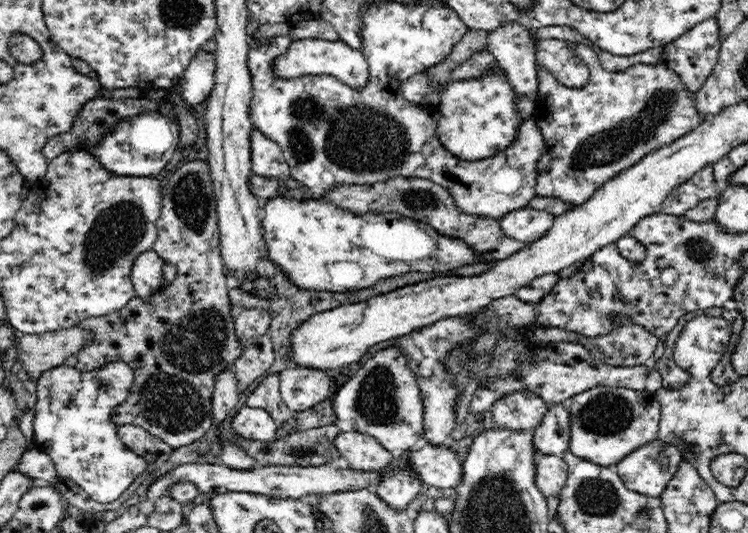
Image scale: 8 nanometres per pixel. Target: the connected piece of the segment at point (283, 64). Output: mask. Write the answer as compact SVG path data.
M303 38L294 40L286 54L278 58L274 71L282 79L301 78L303 75L330 75L351 90L364 90L370 78L369 65L361 50L347 46L342 39L330 42L326 39Z

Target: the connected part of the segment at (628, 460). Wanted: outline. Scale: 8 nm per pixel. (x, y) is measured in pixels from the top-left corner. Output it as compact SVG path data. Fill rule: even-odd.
M654 439L639 446L614 466L621 481L630 490L658 498L677 473L682 459L678 447L662 439Z

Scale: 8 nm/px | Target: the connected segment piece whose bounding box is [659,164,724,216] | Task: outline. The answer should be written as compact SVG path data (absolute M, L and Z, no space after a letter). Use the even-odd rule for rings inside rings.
M708 164L696 174L692 174L687 182L672 190L660 204L659 212L682 216L686 210L694 208L700 201L717 198L723 189L714 179L713 165Z

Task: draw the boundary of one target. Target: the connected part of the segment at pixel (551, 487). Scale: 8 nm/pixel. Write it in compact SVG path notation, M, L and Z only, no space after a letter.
M546 454L538 456L535 471L538 490L546 497L556 496L565 485L568 465L563 457Z

